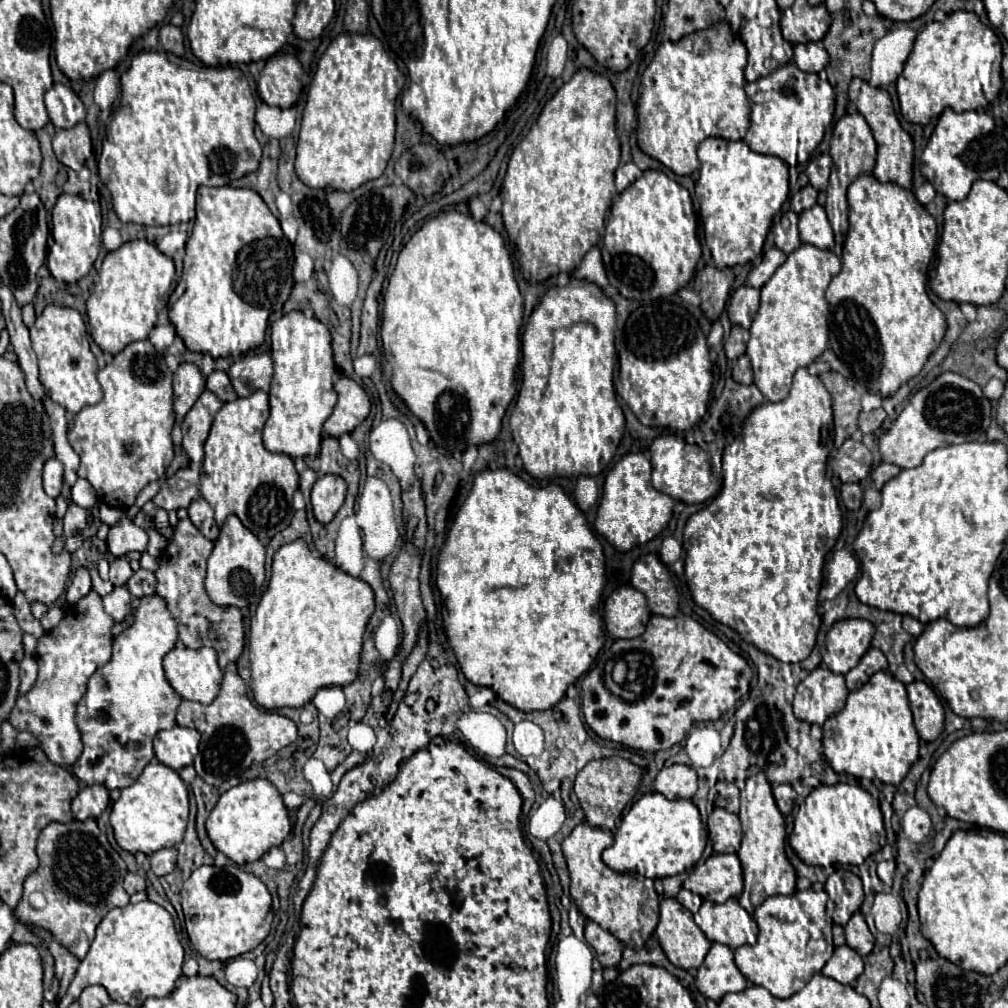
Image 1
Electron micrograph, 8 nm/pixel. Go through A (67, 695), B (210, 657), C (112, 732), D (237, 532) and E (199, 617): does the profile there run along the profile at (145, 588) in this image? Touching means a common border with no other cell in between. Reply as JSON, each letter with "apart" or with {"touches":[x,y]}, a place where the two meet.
{"A":"apart","B":"apart","C":{"touches":[147,595]},"D":"apart","E":{"touches":[156,582]}}

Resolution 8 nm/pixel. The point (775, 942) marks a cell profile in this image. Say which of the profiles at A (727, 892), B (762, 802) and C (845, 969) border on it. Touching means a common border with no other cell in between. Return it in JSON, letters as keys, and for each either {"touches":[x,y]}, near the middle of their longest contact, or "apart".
{"A":"apart","B":{"touches":[773,895]},"C":{"touches":[828,959]}}

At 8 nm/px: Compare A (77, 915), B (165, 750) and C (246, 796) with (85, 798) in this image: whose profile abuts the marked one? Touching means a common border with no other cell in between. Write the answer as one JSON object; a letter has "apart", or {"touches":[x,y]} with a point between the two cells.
{"A":{"touches":[85,819]},"B":"apart","C":"apart"}

